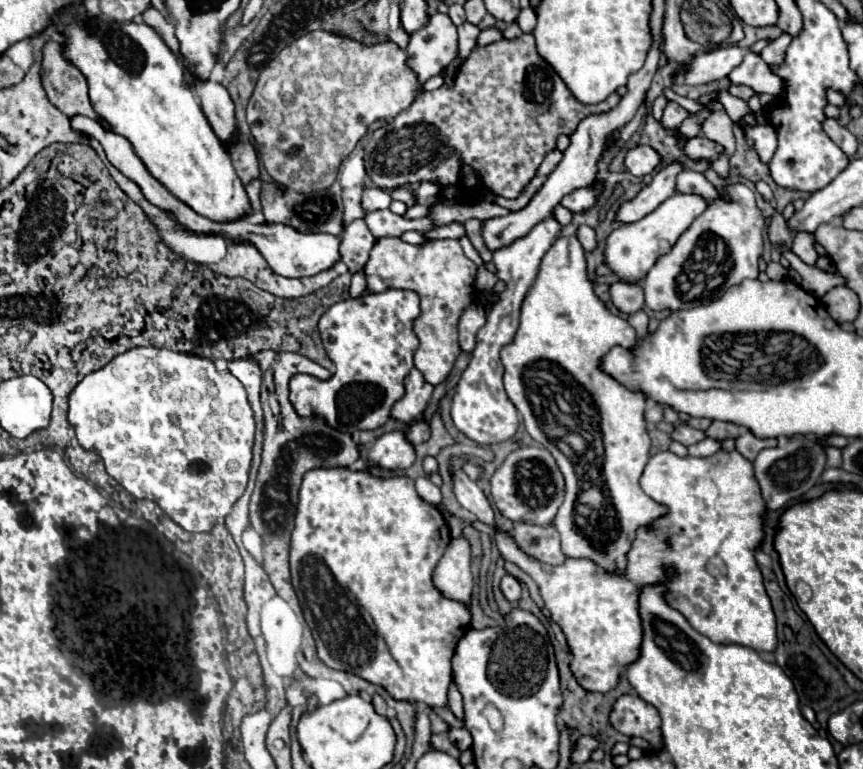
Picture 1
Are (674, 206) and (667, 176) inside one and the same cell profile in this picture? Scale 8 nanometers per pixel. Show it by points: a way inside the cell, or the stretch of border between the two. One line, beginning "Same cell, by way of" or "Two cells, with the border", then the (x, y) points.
Two cells, with the border (625, 224), (638, 222), (638, 220), (641, 220), (644, 216), (658, 208), (672, 194), (677, 193)

